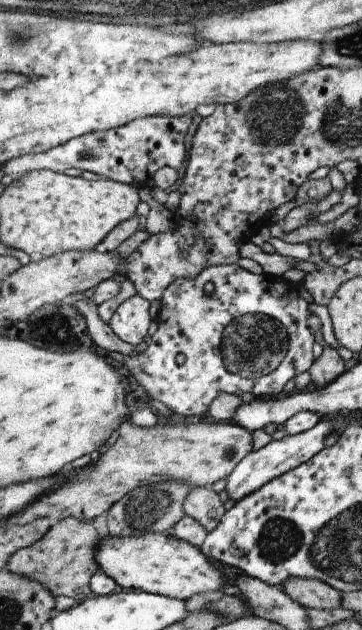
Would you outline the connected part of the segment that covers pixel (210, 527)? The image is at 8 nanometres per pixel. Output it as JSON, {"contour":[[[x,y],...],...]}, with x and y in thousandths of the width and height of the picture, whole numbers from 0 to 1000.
{"contour":[[[564,771],[533,773],[506,798],[508,819],[544,827],[575,846],[594,841],[624,814],[605,786]]]}

